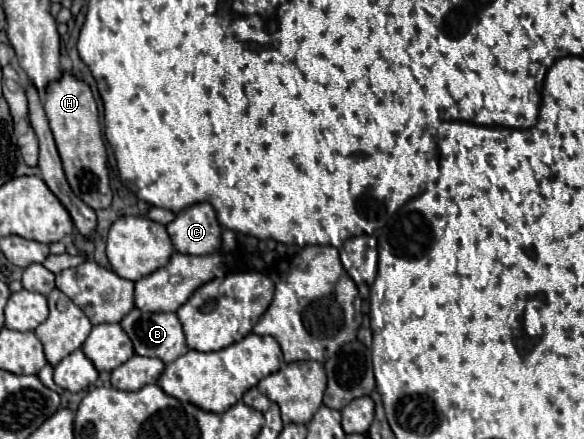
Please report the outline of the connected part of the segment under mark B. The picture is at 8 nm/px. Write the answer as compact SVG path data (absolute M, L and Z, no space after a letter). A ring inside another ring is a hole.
M132 309L120 323L138 355L158 357L168 365L188 351L176 313L142 313Z

